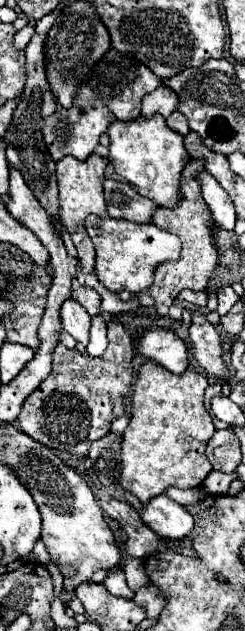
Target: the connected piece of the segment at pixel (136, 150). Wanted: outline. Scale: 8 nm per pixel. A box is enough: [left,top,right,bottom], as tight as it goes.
[107,116,191,208]

